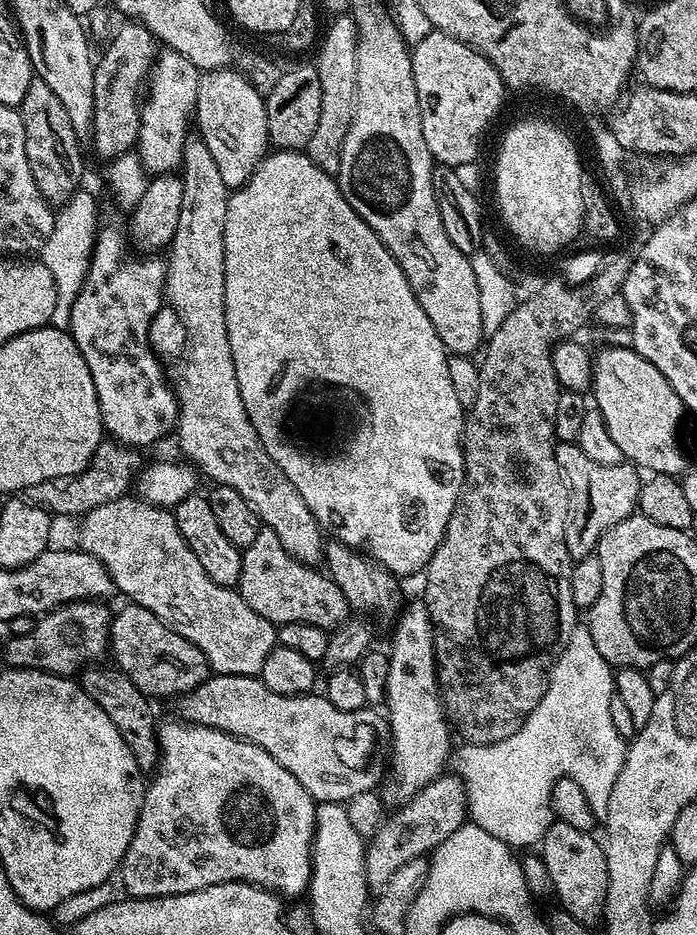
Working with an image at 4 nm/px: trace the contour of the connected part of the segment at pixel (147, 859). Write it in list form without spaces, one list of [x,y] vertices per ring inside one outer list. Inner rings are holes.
[[[168,720],[165,724],[163,721],[158,728],[160,762],[156,765],[154,775],[147,781],[134,838],[130,838],[130,846],[126,846],[126,854],[118,869],[118,880],[120,876],[125,890],[128,891],[125,893],[137,900],[145,900],[155,896],[186,894],[194,890],[202,890],[206,886],[241,880],[244,884],[256,884],[260,888],[275,890],[284,898],[287,896],[292,896],[288,898],[303,897],[308,891],[308,883],[312,877],[312,835],[316,833],[317,801],[313,800],[311,794],[304,789],[302,782],[298,782],[298,778],[290,774],[290,770],[278,766],[278,762],[274,762],[274,758],[270,758],[266,750],[254,746],[240,736],[231,736],[217,728],[176,720]]]

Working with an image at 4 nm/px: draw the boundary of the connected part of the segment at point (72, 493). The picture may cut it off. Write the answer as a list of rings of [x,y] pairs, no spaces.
[[[102,442],[86,470],[82,470],[77,476],[54,478],[46,481],[45,484],[30,486],[24,489],[23,499],[29,500],[40,508],[45,508],[56,518],[60,516],[83,518],[92,508],[111,500],[118,500],[129,491],[138,472],[136,456],[137,453],[127,446],[121,446],[115,442]]]

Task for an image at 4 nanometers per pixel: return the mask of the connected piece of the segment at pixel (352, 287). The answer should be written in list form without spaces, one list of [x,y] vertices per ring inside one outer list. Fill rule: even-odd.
[[[272,150],[254,170],[252,177],[241,188],[235,189],[229,195],[226,226],[224,227],[224,277],[226,278],[226,290],[224,291],[226,334],[230,338],[230,354],[234,354],[234,374],[238,374],[238,390],[242,390],[242,402],[246,406],[246,414],[250,418],[250,422],[254,426],[266,454],[270,454],[270,458],[274,458],[274,462],[280,467],[282,474],[286,474],[286,478],[290,478],[290,482],[294,482],[294,490],[298,490],[298,494],[302,494],[302,502],[306,502],[306,506],[310,506],[310,514],[314,514],[314,518],[320,524],[321,529],[329,537],[350,546],[356,552],[367,553],[373,560],[378,561],[382,566],[386,566],[386,570],[390,570],[392,575],[397,578],[405,578],[404,576],[410,575],[411,572],[418,571],[417,573],[419,573],[427,565],[428,559],[434,554],[434,550],[438,550],[446,526],[450,522],[450,514],[458,502],[460,491],[464,489],[464,446],[462,437],[464,435],[466,410],[458,402],[458,398],[454,395],[454,385],[450,383],[450,366],[448,365],[450,353],[445,348],[442,338],[438,338],[430,318],[426,318],[426,310],[422,310],[422,306],[418,306],[418,298],[414,298],[414,290],[410,290],[410,282],[406,278],[406,274],[402,274],[402,266],[398,266],[398,262],[392,257],[390,250],[386,250],[386,246],[378,238],[378,234],[374,234],[374,230],[370,230],[370,226],[366,226],[366,222],[356,213],[354,206],[350,206],[350,202],[346,202],[346,198],[342,194],[333,173],[314,166],[314,162],[308,157],[307,151],[286,152]],[[308,380],[332,380],[336,384],[348,384],[348,388],[356,388],[356,392],[364,392],[364,396],[368,396],[372,416],[368,416],[368,424],[364,424],[364,428],[360,428],[356,440],[352,440],[352,444],[348,444],[348,452],[344,452],[344,456],[339,456],[336,460],[311,460],[309,456],[300,456],[300,452],[296,452],[296,448],[291,448],[289,444],[284,444],[284,439],[280,436],[280,416],[284,416],[284,408],[288,408],[288,400],[292,400],[292,392],[296,392],[296,388],[300,388],[300,384],[304,384]]]

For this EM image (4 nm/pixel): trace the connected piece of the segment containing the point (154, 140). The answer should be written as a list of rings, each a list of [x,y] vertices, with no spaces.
[[[164,50],[156,57],[146,81],[146,95],[140,106],[140,133],[136,148],[140,163],[149,174],[172,174],[183,165],[184,144],[190,139],[190,117],[196,111],[200,69],[182,54]]]

